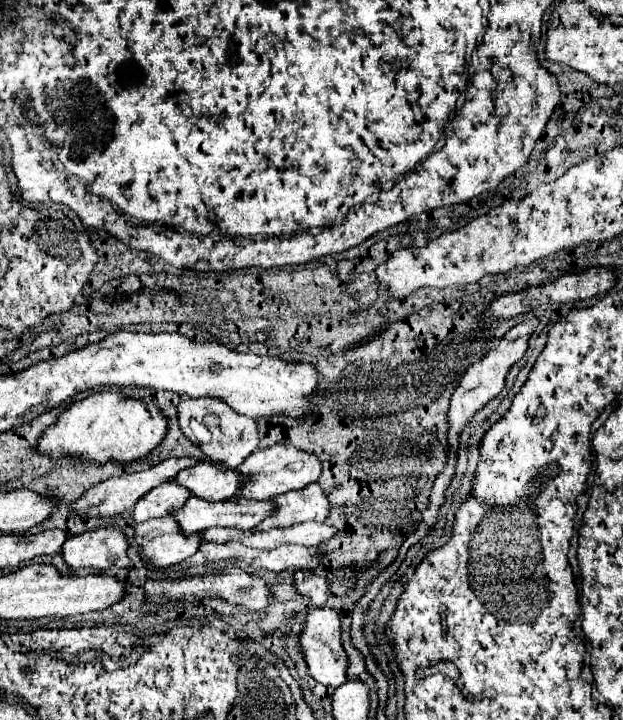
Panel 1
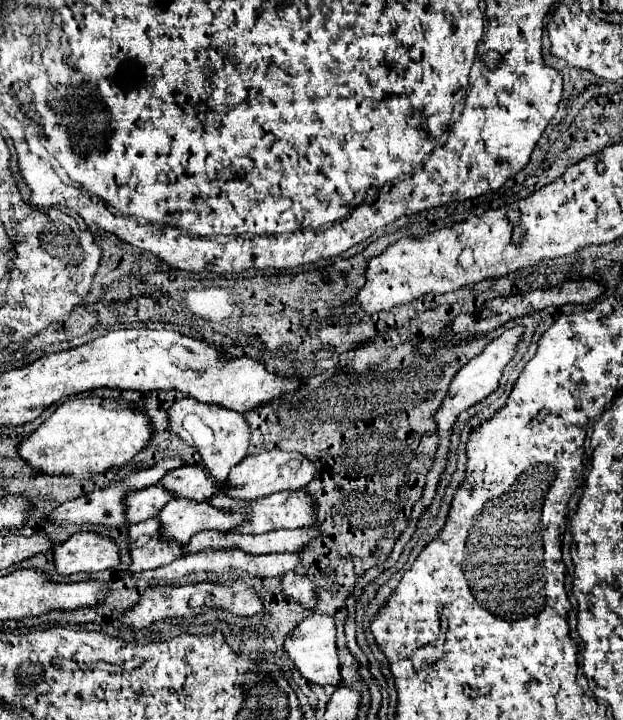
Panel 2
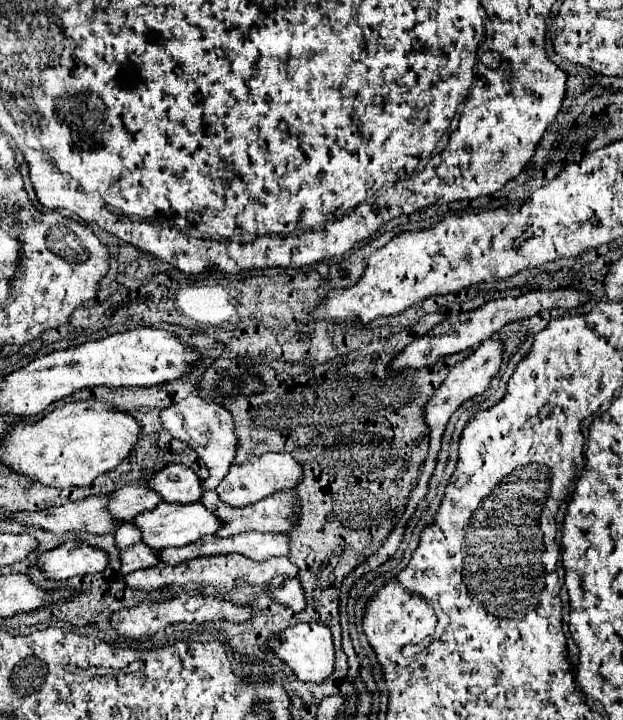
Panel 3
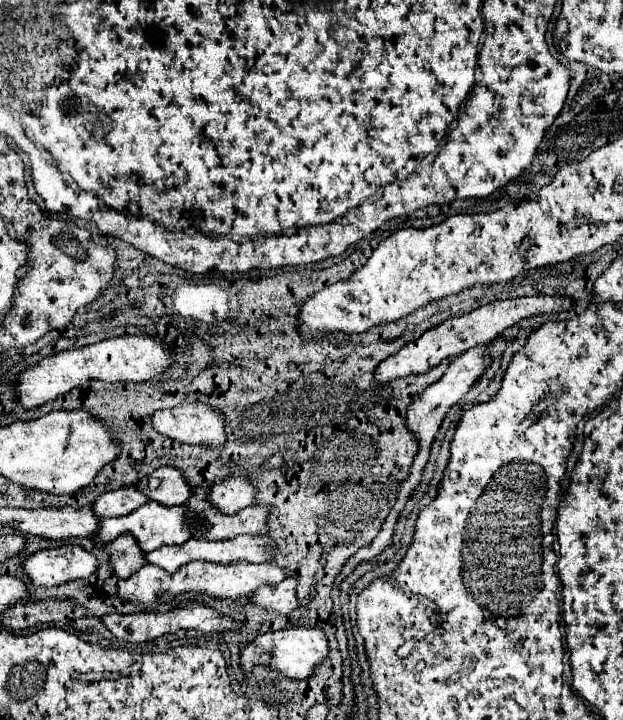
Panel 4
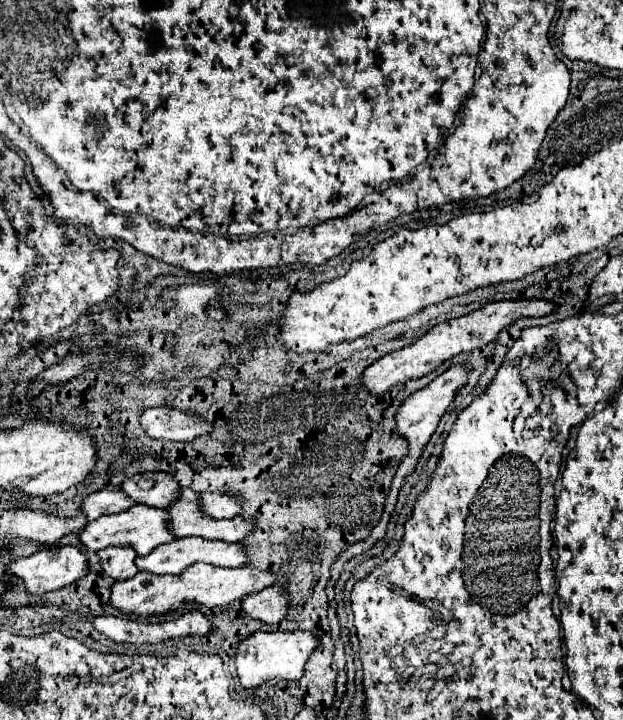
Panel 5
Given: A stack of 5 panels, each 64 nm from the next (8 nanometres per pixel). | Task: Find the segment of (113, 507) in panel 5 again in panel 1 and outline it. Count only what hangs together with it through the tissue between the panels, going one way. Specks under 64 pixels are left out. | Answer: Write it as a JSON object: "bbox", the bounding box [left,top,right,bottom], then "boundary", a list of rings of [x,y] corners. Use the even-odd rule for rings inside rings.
{"bbox":[134,482,190,524],"boundary":[[[164,482],[160,486],[152,488],[142,498],[138,498],[138,502],[134,506],[134,522],[140,524],[150,518],[168,516],[168,512],[172,512],[172,508],[180,508],[180,504],[184,504],[184,500],[188,500],[188,496],[190,496],[190,492],[186,488],[180,488],[174,482]]]}

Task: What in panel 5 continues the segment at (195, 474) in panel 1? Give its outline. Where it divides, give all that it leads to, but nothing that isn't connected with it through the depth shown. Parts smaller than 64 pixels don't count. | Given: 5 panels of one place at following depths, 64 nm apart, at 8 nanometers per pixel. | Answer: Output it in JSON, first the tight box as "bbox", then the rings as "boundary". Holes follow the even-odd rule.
{"bbox":[120,474,178,508],"boundary":[[[136,474],[120,484],[120,490],[138,504],[166,508],[178,492],[178,484],[168,474]]]}

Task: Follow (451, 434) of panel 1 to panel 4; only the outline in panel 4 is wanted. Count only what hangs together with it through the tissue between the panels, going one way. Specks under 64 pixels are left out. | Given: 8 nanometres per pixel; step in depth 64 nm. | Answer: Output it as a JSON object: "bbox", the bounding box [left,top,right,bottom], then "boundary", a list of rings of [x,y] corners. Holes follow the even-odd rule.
{"bbox":[400,348,488,502],"boundary":[[[474,348],[474,350],[464,352],[462,356],[458,356],[458,358],[448,366],[448,370],[444,372],[444,376],[442,376],[438,382],[434,382],[432,386],[428,386],[428,388],[408,406],[408,410],[406,410],[406,430],[416,438],[416,442],[418,442],[418,454],[414,456],[414,462],[412,462],[412,466],[410,466],[410,470],[408,470],[408,478],[406,478],[404,482],[400,482],[400,484],[402,484],[400,488],[402,488],[402,500],[404,500],[404,502],[406,502],[408,494],[410,494],[410,490],[412,490],[414,486],[418,486],[418,482],[420,482],[420,478],[422,478],[422,468],[424,468],[424,464],[426,464],[426,460],[428,460],[432,440],[434,440],[434,436],[436,436],[436,432],[438,432],[438,428],[440,428],[440,424],[442,424],[446,412],[450,410],[450,406],[454,406],[454,404],[470,390],[470,386],[478,380],[478,376],[482,374],[482,370],[484,370],[486,364],[488,364],[486,348]]]}

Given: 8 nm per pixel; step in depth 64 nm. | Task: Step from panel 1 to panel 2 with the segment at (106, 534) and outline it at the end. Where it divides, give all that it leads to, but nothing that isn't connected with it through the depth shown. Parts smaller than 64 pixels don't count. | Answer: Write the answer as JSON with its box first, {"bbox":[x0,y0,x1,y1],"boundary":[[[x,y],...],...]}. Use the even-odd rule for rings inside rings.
{"bbox":[52,532,118,576],"boundary":[[[80,532],[56,546],[52,564],[58,574],[64,576],[78,572],[100,572],[118,566],[118,548],[104,536]]]}

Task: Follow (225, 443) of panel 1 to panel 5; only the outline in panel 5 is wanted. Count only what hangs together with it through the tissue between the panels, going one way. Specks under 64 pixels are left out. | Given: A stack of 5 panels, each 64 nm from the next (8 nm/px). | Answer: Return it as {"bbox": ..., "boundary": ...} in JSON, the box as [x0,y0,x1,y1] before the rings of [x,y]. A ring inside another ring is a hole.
{"bbox":[140,406,210,442],"boundary":[[[168,406],[146,408],[140,416],[140,426],[150,438],[180,442],[194,440],[202,432],[210,430],[210,424],[206,424],[202,418],[178,412]]]}

